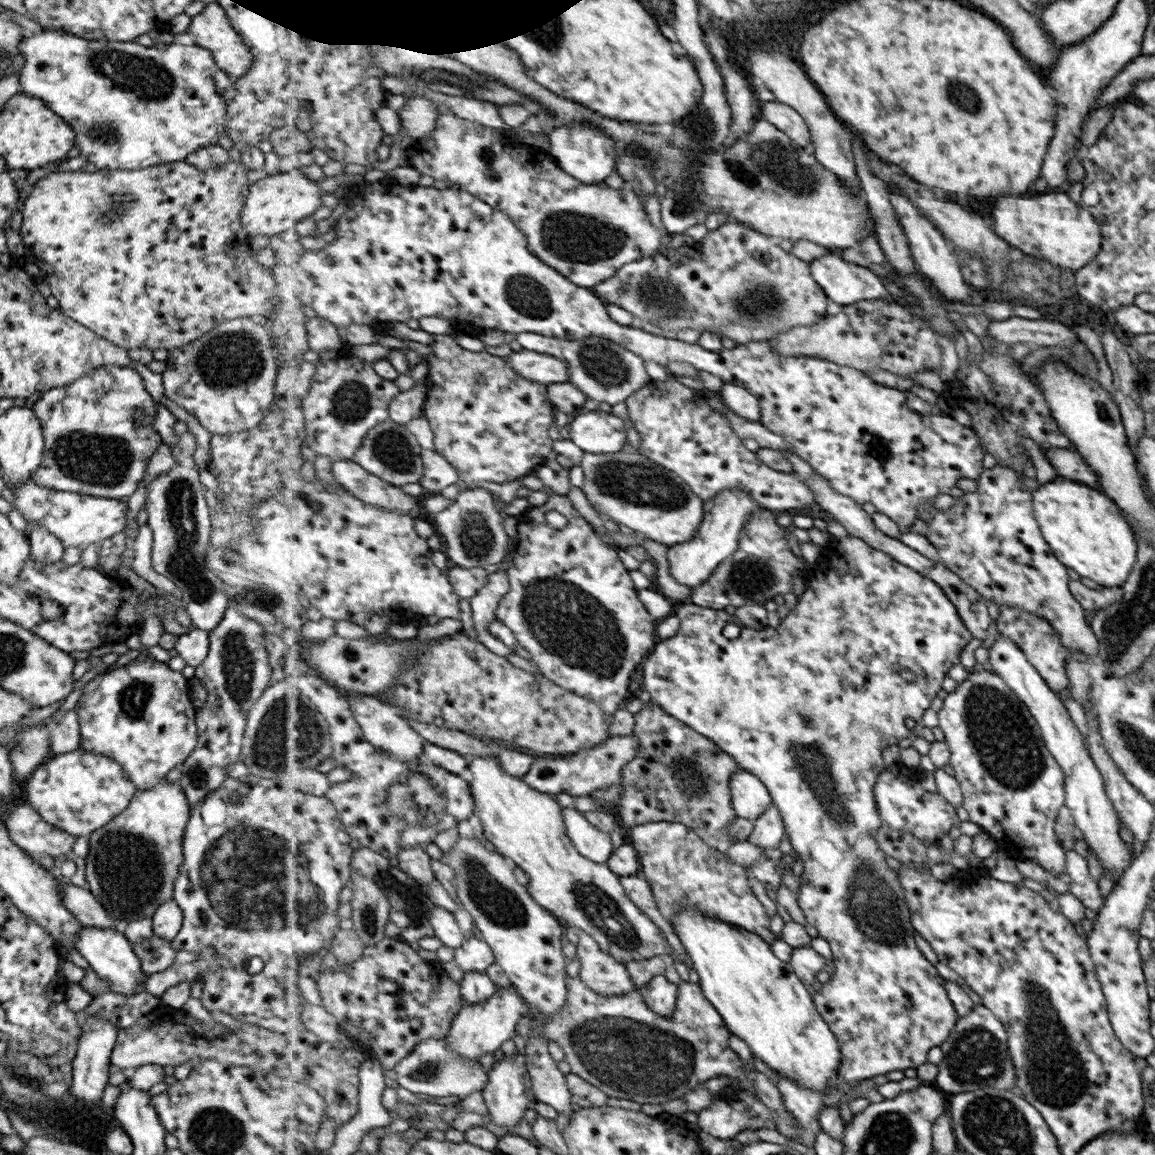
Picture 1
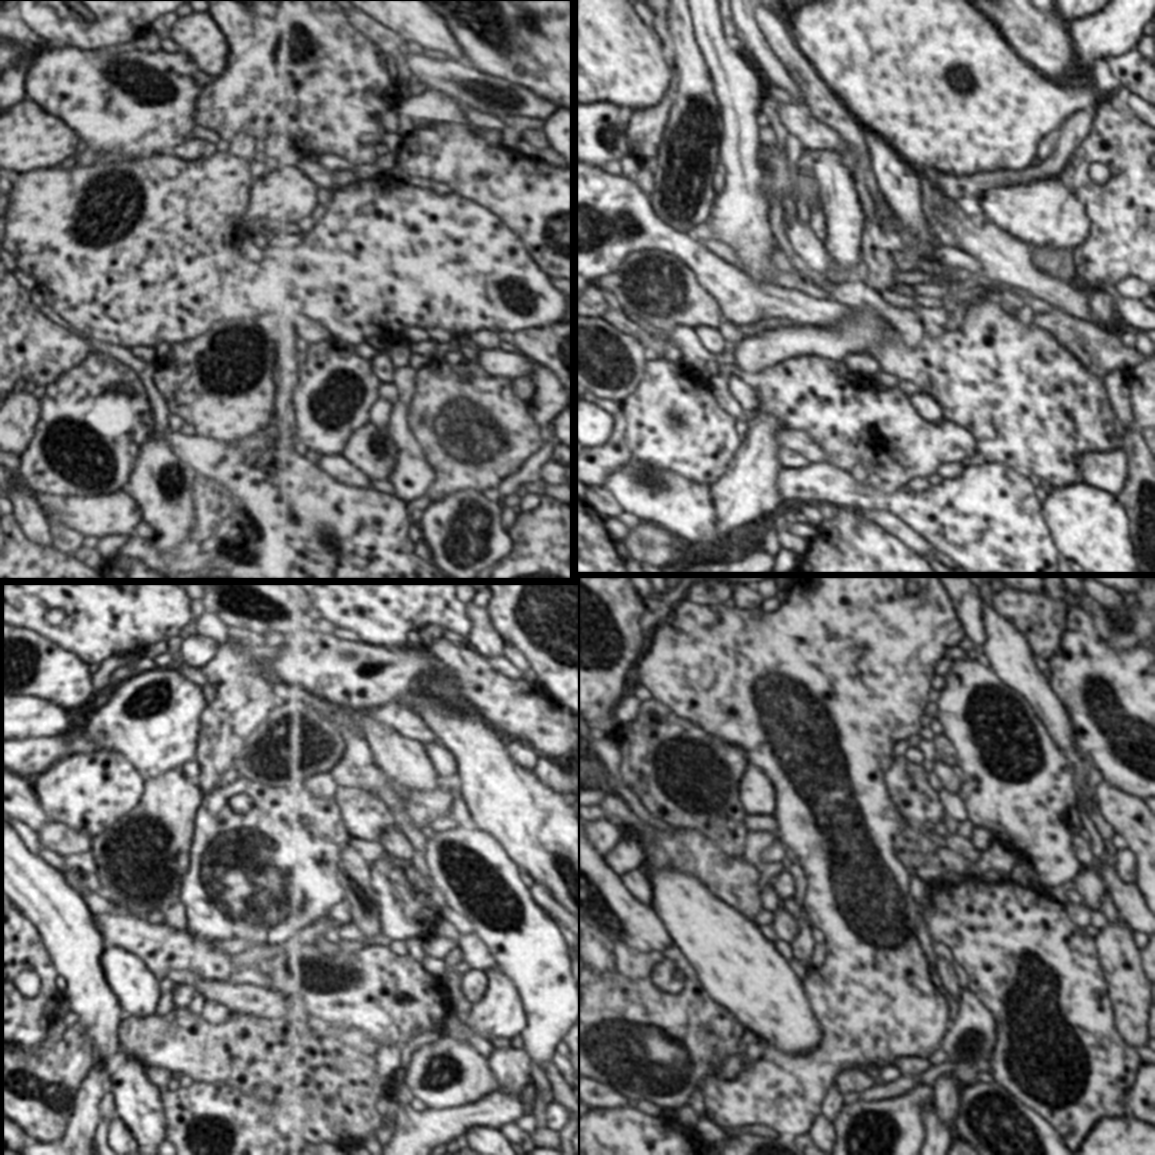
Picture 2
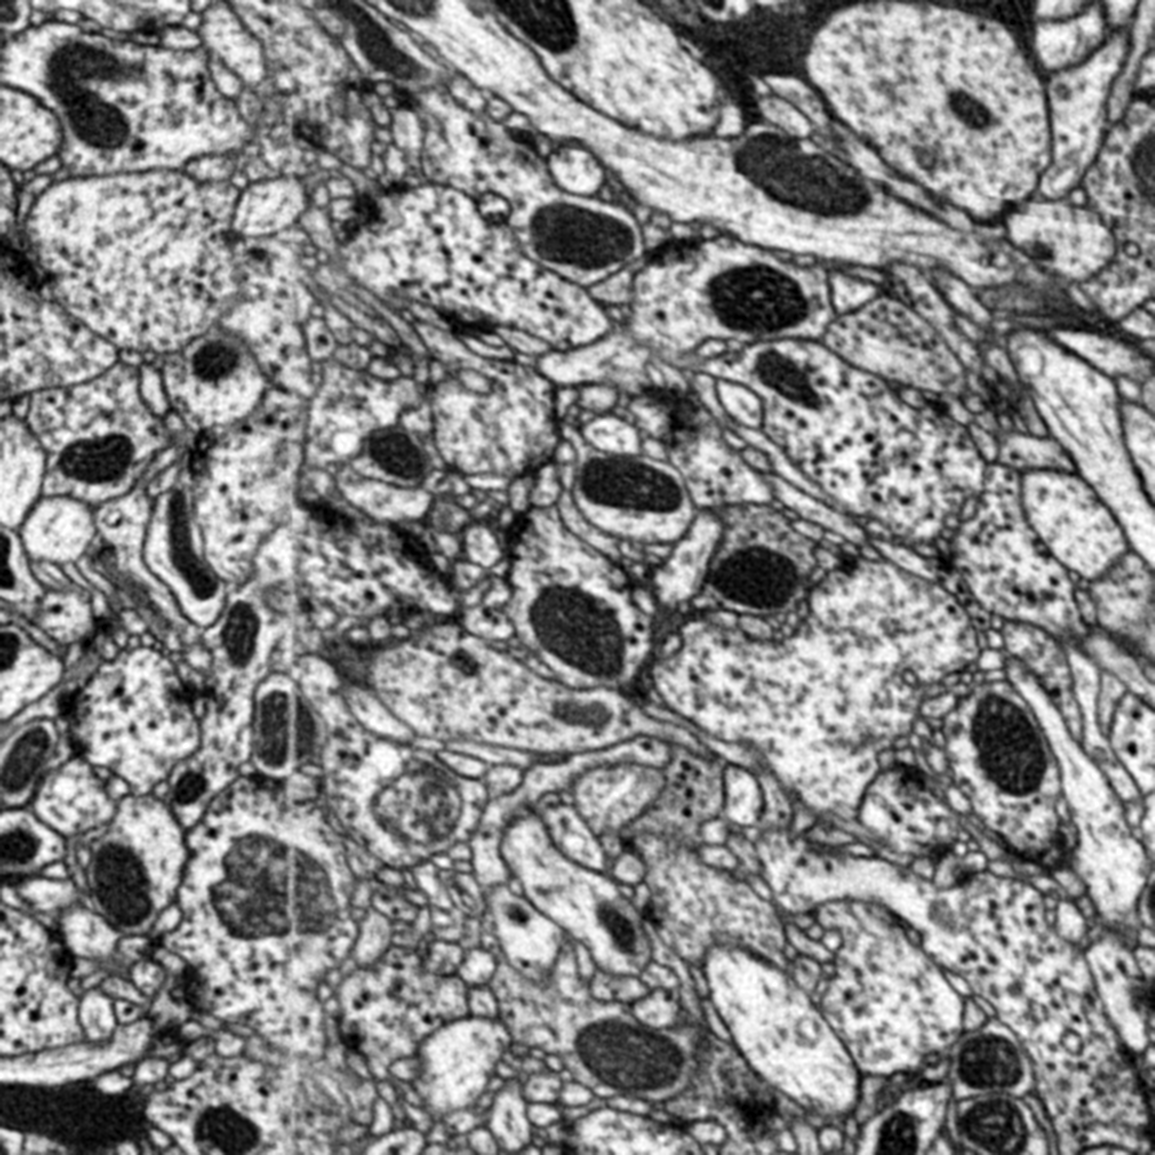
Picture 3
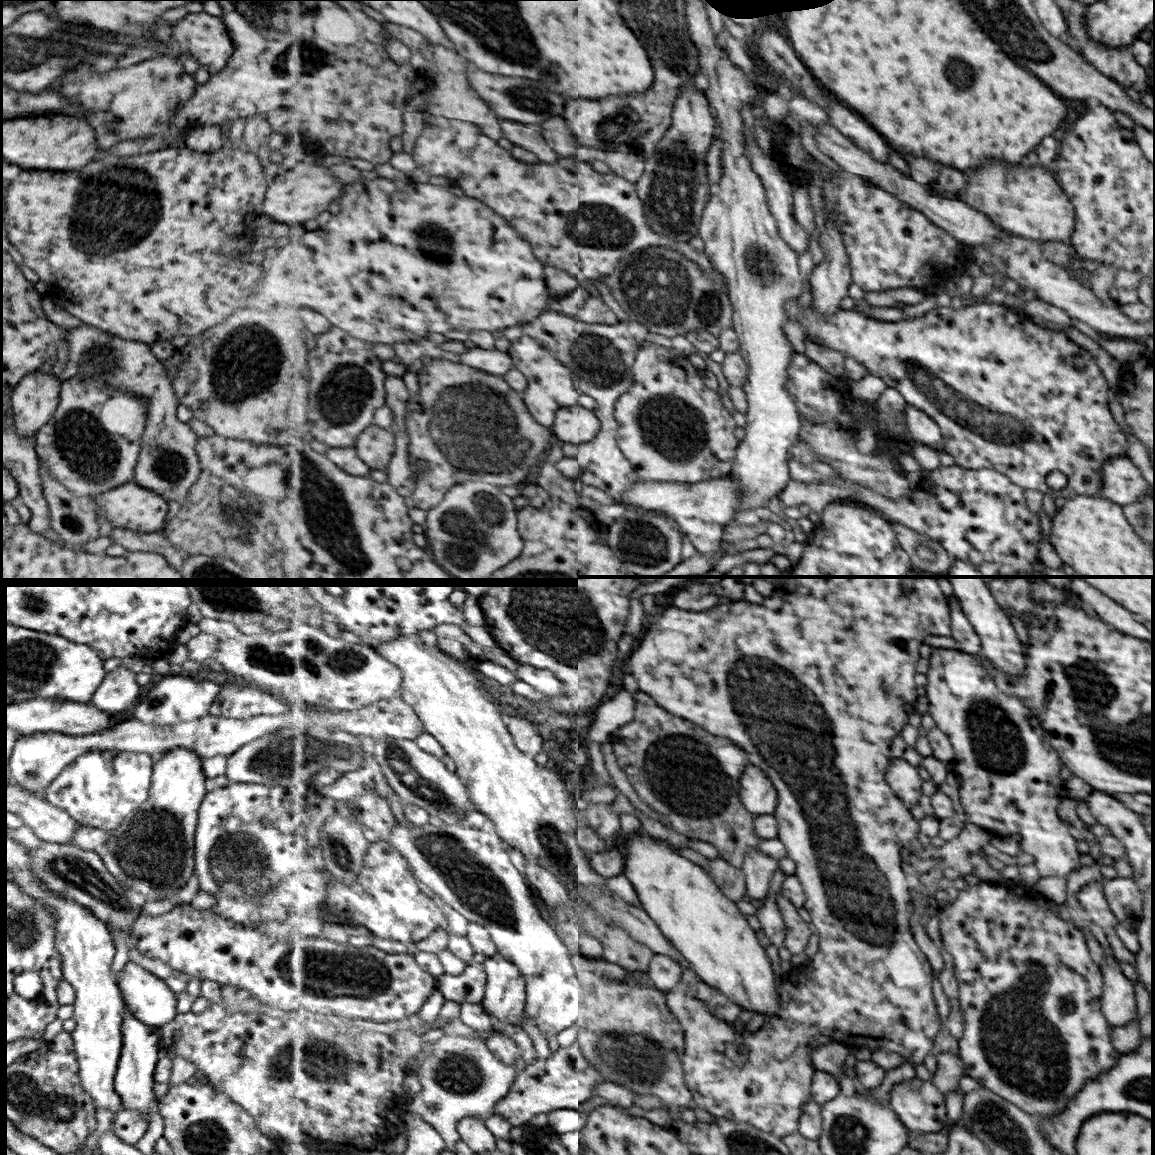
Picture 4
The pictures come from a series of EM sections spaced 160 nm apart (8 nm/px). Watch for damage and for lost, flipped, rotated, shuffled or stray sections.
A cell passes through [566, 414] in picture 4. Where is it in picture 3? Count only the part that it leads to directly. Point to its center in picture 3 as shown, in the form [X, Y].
[607, 432]

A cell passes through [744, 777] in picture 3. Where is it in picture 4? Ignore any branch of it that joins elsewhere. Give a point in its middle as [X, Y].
[760, 796]

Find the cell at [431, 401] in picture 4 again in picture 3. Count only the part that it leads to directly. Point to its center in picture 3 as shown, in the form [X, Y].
[513, 431]

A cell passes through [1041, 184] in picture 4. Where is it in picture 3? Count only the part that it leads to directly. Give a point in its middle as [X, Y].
[1071, 241]

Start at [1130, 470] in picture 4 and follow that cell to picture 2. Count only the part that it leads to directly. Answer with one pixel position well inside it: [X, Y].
[1109, 471]

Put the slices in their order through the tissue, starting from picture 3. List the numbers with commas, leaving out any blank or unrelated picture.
3, 1, 2, 4

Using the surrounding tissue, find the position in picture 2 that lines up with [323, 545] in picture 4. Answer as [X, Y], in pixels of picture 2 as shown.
[312, 546]

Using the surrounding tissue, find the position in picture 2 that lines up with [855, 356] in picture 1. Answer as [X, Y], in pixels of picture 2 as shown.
[855, 350]

